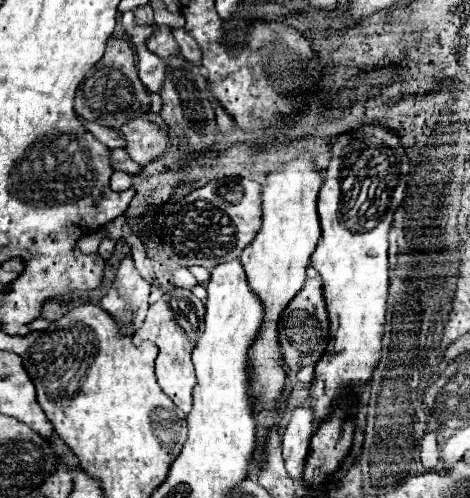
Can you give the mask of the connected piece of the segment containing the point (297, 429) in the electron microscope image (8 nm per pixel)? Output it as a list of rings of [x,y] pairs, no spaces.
[[[296,405],[290,411],[290,421],[284,429],[282,437],[282,453],[284,453],[284,463],[288,469],[288,475],[292,479],[300,479],[304,459],[308,455],[308,443],[310,435],[314,429],[314,409],[306,405]]]

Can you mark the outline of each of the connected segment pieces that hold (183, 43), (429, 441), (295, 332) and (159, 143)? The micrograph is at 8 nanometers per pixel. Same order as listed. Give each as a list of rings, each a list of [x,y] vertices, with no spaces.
[[[184,27],[172,29],[172,35],[174,35],[174,39],[176,39],[178,47],[180,47],[180,55],[182,55],[184,59],[190,59],[190,61],[198,63],[200,57],[202,57],[200,47],[198,47],[198,43],[186,33],[186,29],[184,29]]]
[[[443,431],[430,432],[422,439],[422,457],[420,457],[420,459],[422,459],[422,465],[424,465],[424,467],[436,467],[436,463],[438,463],[438,459],[440,459],[437,436],[441,432]]]
[[[320,277],[306,279],[302,291],[298,291],[298,295],[288,303],[288,307],[282,311],[282,317],[278,321],[278,343],[284,363],[292,371],[298,371],[306,365],[316,365],[328,347],[328,329],[330,329],[330,319],[322,295],[322,279]]]
[[[132,119],[116,133],[126,141],[126,153],[140,165],[154,161],[168,149],[168,137],[148,119]]]

